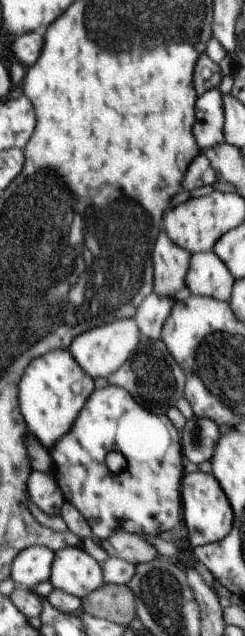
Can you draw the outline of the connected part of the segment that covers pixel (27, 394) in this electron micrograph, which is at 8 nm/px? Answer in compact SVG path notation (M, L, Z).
M56 349L31 360L20 379L18 391L20 410L28 430L46 450L52 448L70 432L94 389L94 379L80 368L69 349Z

